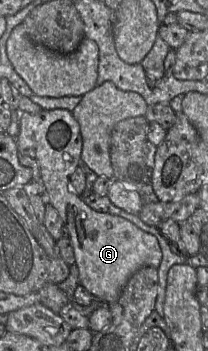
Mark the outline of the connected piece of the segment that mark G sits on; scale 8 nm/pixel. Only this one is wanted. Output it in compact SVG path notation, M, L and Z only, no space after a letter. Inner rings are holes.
M65 109L43 110L37 114L19 112L20 133L16 137L19 153L34 158L40 169L40 176L46 190L46 202L50 202L63 220L73 243L75 263L79 269L79 281L94 297L105 304L118 300L131 276L142 267L159 268L162 250L157 238L141 230L129 220L90 208L81 195L70 185L70 178L81 160L82 137L80 125L72 112Z

